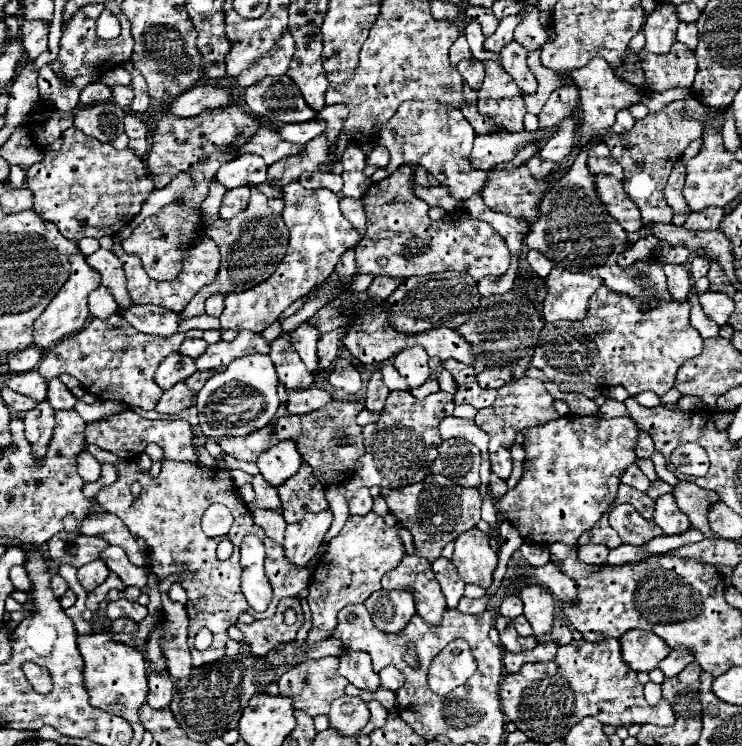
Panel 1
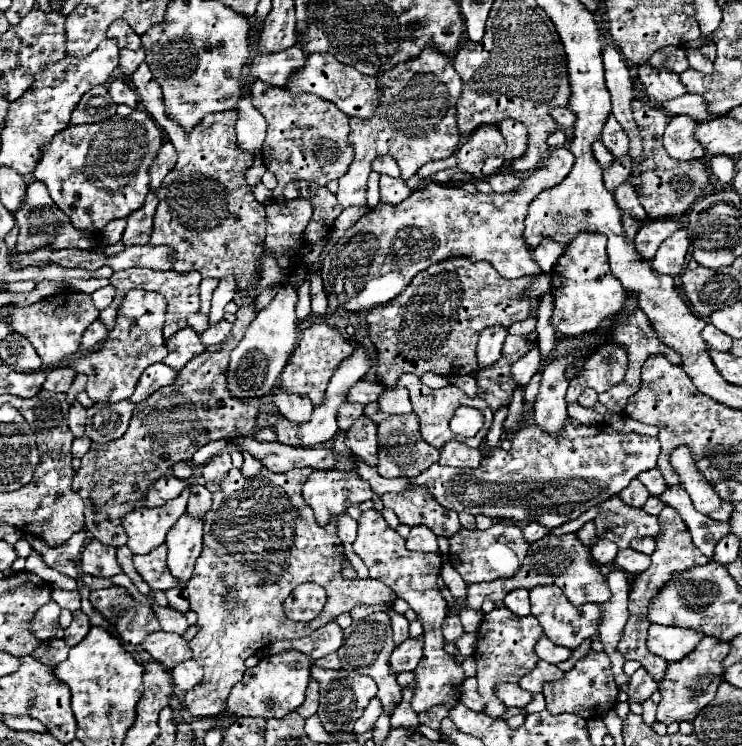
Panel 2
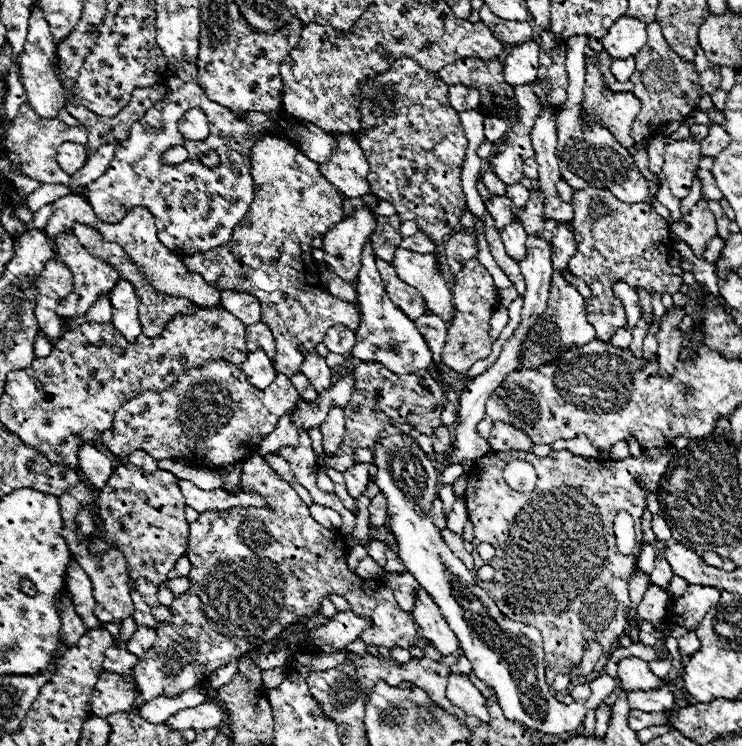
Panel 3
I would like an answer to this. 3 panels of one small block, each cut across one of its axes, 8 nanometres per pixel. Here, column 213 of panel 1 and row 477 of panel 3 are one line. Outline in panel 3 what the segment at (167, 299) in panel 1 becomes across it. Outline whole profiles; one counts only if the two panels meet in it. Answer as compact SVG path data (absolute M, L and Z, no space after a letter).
M252 454L252 458L242 462L241 484L244 492L258 494L260 498L264 498L270 510L248 506L244 510L236 508L224 514L208 512L200 514L200 518L192 522L192 542L188 542L186 550L186 556L192 562L192 570L188 574L188 592L172 602L172 620L158 624L158 638L154 646L146 650L146 654L132 668L136 688L116 672L104 670L104 674L100 674L100 682L96 682L96 690L92 692L94 716L106 718L116 712L136 710L140 704L156 696L174 698L186 690L192 690L194 686L204 684L216 668L222 668L232 660L240 658L240 654L248 652L250 648L276 638L282 628L294 622L298 616L316 612L318 604L322 604L322 600L330 592L344 596L350 602L350 610L354 614L372 622L372 626L360 634L360 640L368 646L378 646L386 650L392 650L394 646L406 650L410 650L412 646L422 646L422 638L416 632L416 622L408 612L398 606L392 590L384 584L384 580L364 580L348 568L346 540L336 540L332 530L324 528L310 516L310 508L300 500L300 496L290 488L288 482L284 482L272 468L268 468L264 456Z

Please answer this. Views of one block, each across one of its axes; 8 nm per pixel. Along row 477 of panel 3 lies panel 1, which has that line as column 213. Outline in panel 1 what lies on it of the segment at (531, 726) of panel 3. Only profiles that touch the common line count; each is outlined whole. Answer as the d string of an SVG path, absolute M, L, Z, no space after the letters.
M246 354L228 364L226 370L216 372L204 388L196 394L196 408L200 416L200 428L210 438L246 436L270 424L278 410L278 376L268 354Z

